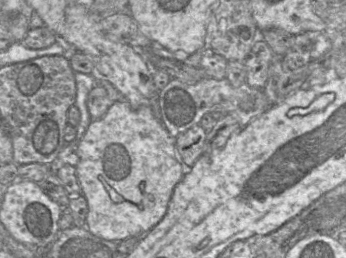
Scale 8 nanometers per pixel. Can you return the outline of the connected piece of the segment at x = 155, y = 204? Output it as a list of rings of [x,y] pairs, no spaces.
[[[116,101],[112,103],[102,118],[91,121],[76,149],[76,153],[79,156],[79,162],[75,166],[77,177],[81,186],[82,195],[88,202],[86,228],[93,235],[105,240],[120,242],[129,237],[144,237],[145,234],[154,228],[166,215],[174,189],[185,175],[180,156],[176,149],[176,138],[171,136],[161,120],[157,118],[152,107],[141,106],[134,109],[127,101]]]

